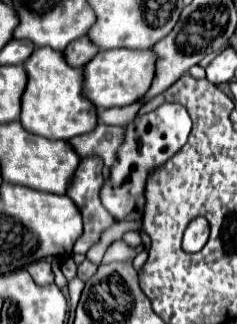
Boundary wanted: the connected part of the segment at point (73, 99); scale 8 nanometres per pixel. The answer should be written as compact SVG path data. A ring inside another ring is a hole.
M38 47L26 61L28 87L22 95L22 117L20 123L26 131L42 135L46 139L72 139L96 129L98 109L90 99L84 97L84 73L66 63L62 51Z

